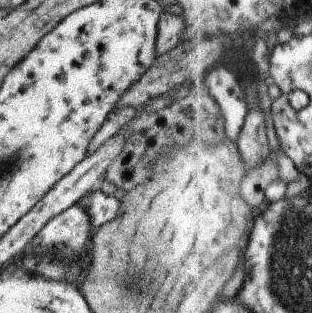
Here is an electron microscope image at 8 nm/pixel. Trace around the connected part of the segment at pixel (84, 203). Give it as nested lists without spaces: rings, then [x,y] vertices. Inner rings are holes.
[[[98,186],[88,195],[83,195],[79,203],[85,210],[87,209],[89,220],[94,227],[111,222],[118,215],[121,206],[116,196],[104,194]]]

